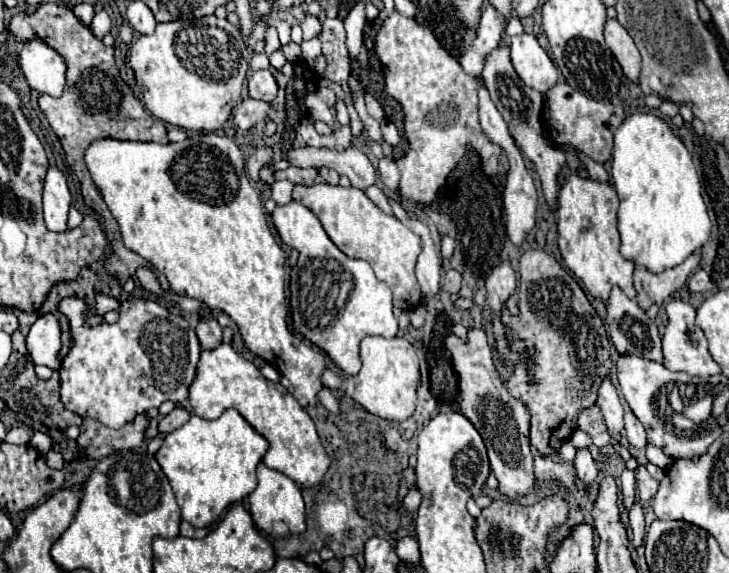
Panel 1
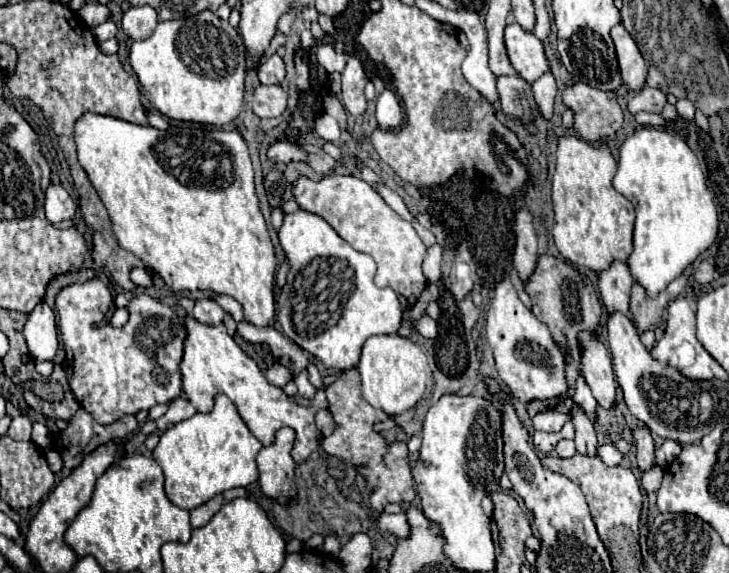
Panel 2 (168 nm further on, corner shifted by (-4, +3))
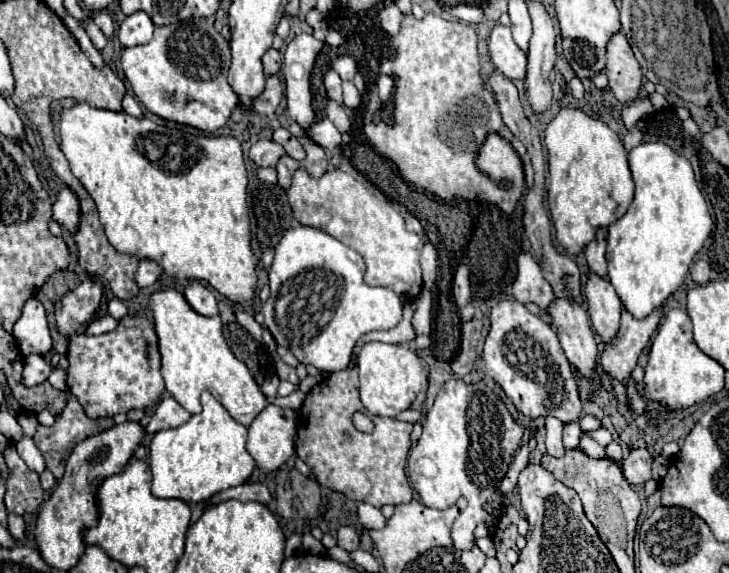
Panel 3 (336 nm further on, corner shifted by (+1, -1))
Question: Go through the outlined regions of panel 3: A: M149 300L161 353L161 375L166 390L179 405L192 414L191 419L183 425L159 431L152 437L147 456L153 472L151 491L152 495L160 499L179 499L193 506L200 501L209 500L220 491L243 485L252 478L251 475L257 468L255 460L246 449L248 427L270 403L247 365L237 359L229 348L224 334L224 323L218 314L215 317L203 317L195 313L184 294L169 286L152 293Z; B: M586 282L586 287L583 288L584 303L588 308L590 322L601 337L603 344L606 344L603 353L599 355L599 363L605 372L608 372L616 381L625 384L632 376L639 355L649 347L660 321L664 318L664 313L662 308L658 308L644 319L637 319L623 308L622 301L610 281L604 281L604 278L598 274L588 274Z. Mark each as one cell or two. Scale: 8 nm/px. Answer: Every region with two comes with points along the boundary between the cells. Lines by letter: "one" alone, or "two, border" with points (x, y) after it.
A: two, border (192, 414), (199, 412), (201, 407), (199, 397), (206, 390), (238, 422), (247, 428)
B: two, border (622, 307), (617, 331), (613, 339), (606, 344)

